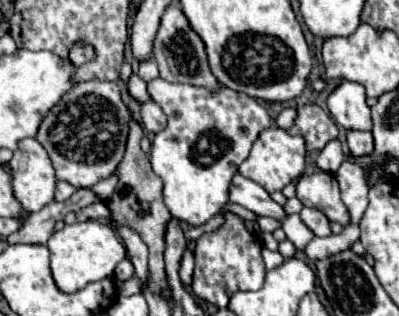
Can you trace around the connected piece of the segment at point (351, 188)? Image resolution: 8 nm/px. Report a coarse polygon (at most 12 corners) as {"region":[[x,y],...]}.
{"region":[[342,162],[336,178],[350,224],[368,206],[366,174],[358,164]]}

